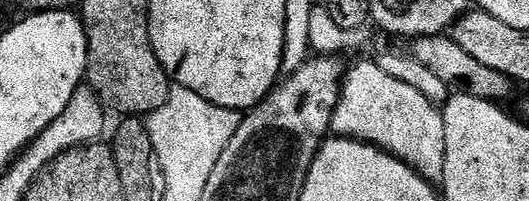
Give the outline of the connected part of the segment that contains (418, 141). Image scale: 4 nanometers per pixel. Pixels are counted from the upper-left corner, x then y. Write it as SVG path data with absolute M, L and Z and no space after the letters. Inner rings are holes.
M378 61L359 62L342 79L339 103L331 121L332 131L344 138L370 142L409 164L424 180L442 183L445 176L445 124L443 111L417 88L389 76Z

